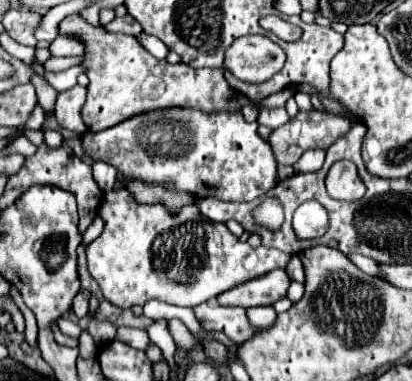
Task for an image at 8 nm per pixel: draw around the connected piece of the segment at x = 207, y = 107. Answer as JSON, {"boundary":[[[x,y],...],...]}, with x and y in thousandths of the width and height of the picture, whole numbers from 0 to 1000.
{"boundary":[[[197,42],[148,52],[148,89],[201,105],[206,136],[197,173],[216,205],[211,268],[201,278],[201,320],[221,346],[260,341],[318,304],[396,289],[396,283],[473,283],[488,294],[580,294],[585,278],[614,278],[614,262],[561,236],[536,184],[464,178],[454,168],[410,168],[367,147],[328,94],[265,84],[255,68],[211,63]]]}

